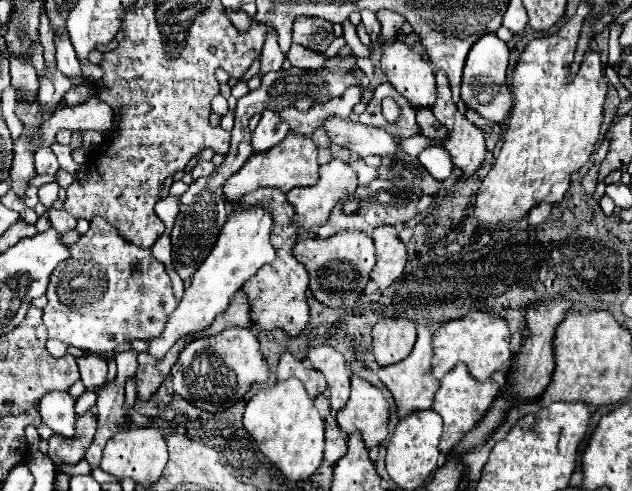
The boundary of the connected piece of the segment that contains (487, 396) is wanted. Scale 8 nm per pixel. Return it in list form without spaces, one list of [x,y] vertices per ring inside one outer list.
[[[457,364],[443,380],[441,380],[441,388],[435,394],[435,402],[433,402],[433,410],[443,418],[445,426],[443,426],[443,436],[439,442],[439,450],[443,454],[449,454],[453,450],[453,446],[457,446],[457,442],[465,436],[465,432],[469,432],[481,418],[483,414],[491,408],[491,402],[495,400],[495,396],[499,394],[499,386],[495,380],[487,380],[487,382],[475,382],[475,378],[471,378],[471,374],[467,374],[467,366]]]

